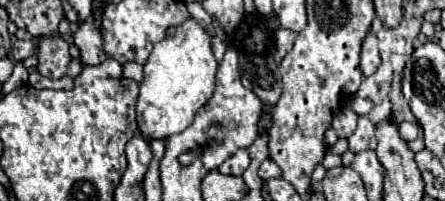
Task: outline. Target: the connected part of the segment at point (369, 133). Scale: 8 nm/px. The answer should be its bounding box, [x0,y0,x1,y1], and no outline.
[349,116,377,154]

